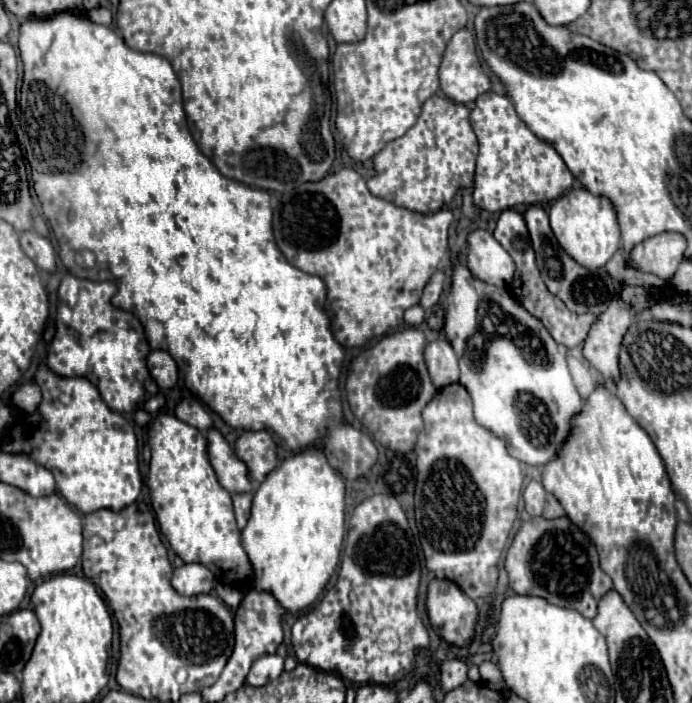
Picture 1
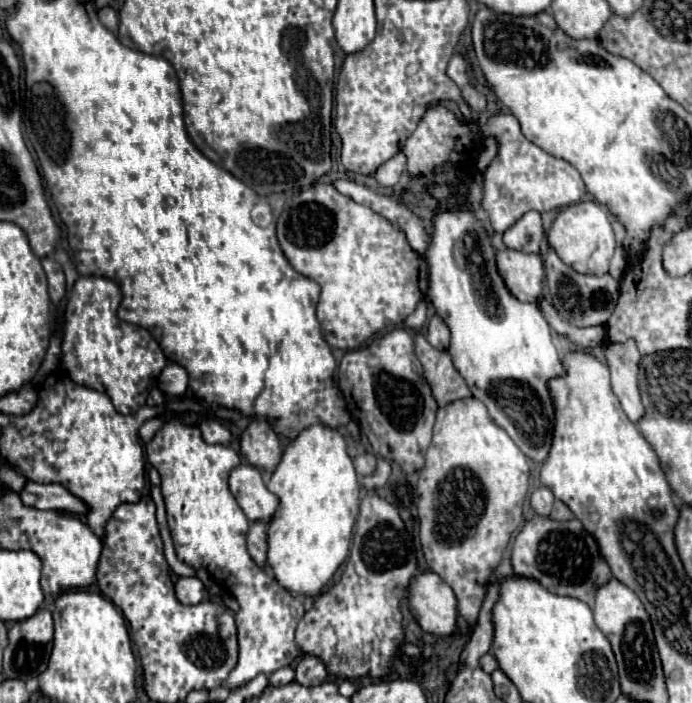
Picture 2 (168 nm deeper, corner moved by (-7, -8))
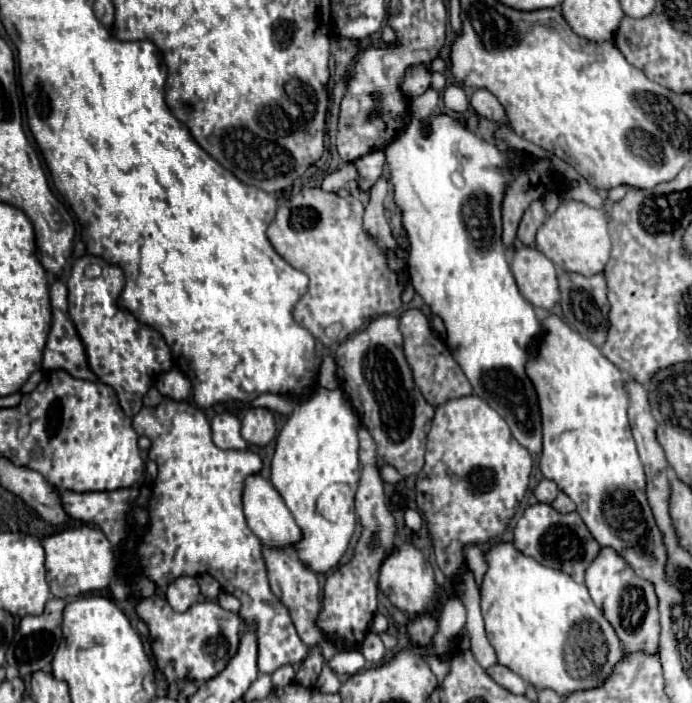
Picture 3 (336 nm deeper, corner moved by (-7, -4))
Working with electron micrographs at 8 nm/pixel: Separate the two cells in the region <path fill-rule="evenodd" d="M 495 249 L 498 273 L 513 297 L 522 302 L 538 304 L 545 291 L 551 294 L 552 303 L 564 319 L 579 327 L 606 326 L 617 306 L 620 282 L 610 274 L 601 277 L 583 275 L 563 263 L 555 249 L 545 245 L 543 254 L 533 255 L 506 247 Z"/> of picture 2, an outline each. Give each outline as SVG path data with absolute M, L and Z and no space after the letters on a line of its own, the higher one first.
M545 245L543 251L545 291L551 294L552 303L564 319L579 327L606 326L617 306L620 282L610 274L601 277L583 275L563 263L555 249Z
M495 249L496 265L509 293L519 301L538 304L545 292L543 254L501 249Z

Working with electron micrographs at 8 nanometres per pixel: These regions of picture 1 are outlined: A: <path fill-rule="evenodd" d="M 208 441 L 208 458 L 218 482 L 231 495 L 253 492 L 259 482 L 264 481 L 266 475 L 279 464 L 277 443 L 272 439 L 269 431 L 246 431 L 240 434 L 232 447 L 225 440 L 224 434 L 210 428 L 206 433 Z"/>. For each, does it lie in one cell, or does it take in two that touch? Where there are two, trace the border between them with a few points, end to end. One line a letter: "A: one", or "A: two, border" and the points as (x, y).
A: two, border (233, 447), (235, 454), (246, 465), (249, 476), (257, 483)

